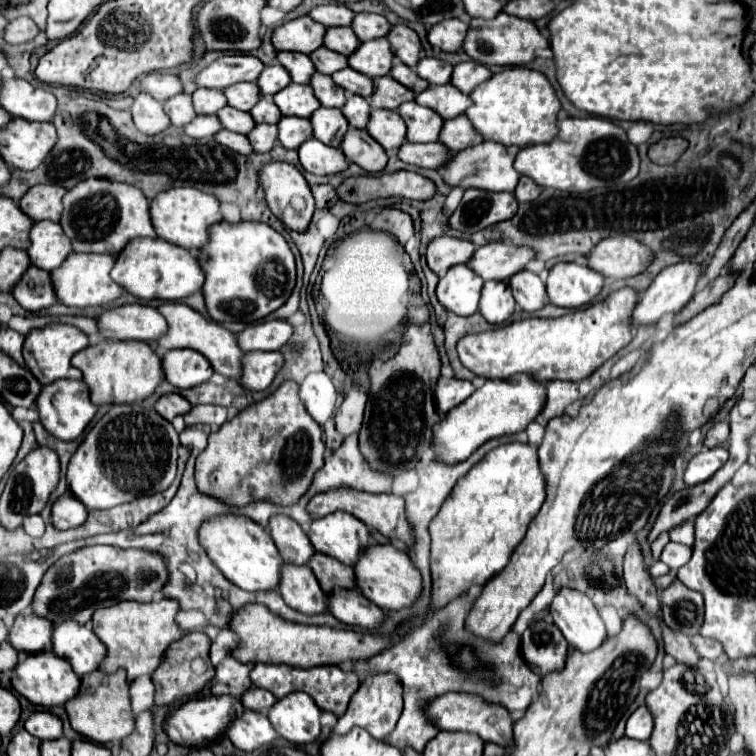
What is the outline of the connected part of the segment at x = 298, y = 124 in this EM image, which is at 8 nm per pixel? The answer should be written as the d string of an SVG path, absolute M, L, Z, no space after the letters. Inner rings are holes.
M283 116L277 126L279 126L279 142L285 148L297 150L305 140L309 140L313 136L313 126L305 118Z

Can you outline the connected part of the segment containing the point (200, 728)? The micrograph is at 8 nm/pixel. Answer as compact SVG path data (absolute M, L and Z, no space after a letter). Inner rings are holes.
M209 696L209 698L199 698L199 700L191 698L163 722L165 724L163 728L165 728L165 734L169 736L169 740L175 744L189 746L189 748L207 746L209 742L219 738L225 732L225 726L235 716L239 716L243 710L245 708L241 706L241 702L237 698L229 698L229 696Z

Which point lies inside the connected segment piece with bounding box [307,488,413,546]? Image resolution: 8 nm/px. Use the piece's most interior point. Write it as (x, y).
(386, 513)

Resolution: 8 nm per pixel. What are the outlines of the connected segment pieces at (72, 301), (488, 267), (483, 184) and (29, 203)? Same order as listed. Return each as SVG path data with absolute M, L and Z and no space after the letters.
M71 252L57 270L49 272L53 290L57 294L57 300L63 302L65 306L77 306L77 308L111 304L123 292L123 288L117 286L117 282L113 282L111 276L109 276L109 272L113 268L113 262L115 262L115 256L111 256L111 254L79 254L79 252Z
M489 242L477 248L469 260L469 268L483 280L505 282L535 258L535 252L509 242Z
M483 142L471 148L465 148L453 156L453 160L445 166L445 182L451 186L477 186L481 190L501 190L501 192L513 192L521 174L513 168L513 160L521 148L519 146L503 146L497 142Z
M37 184L31 186L25 196L19 200L19 208L33 220L53 220L61 216L61 200L65 196L65 188L57 184Z

